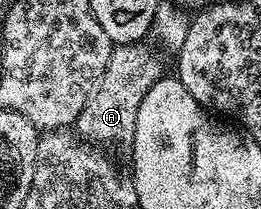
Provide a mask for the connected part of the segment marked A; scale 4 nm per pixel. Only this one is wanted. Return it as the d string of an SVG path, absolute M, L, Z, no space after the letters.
M144 42L114 46L111 61L107 61L107 69L103 69L103 77L94 87L87 105L74 123L78 136L84 141L94 145L113 143L132 146L139 105L143 97L147 97L147 89L151 89L151 85L163 77L160 61L149 55L145 46Z

